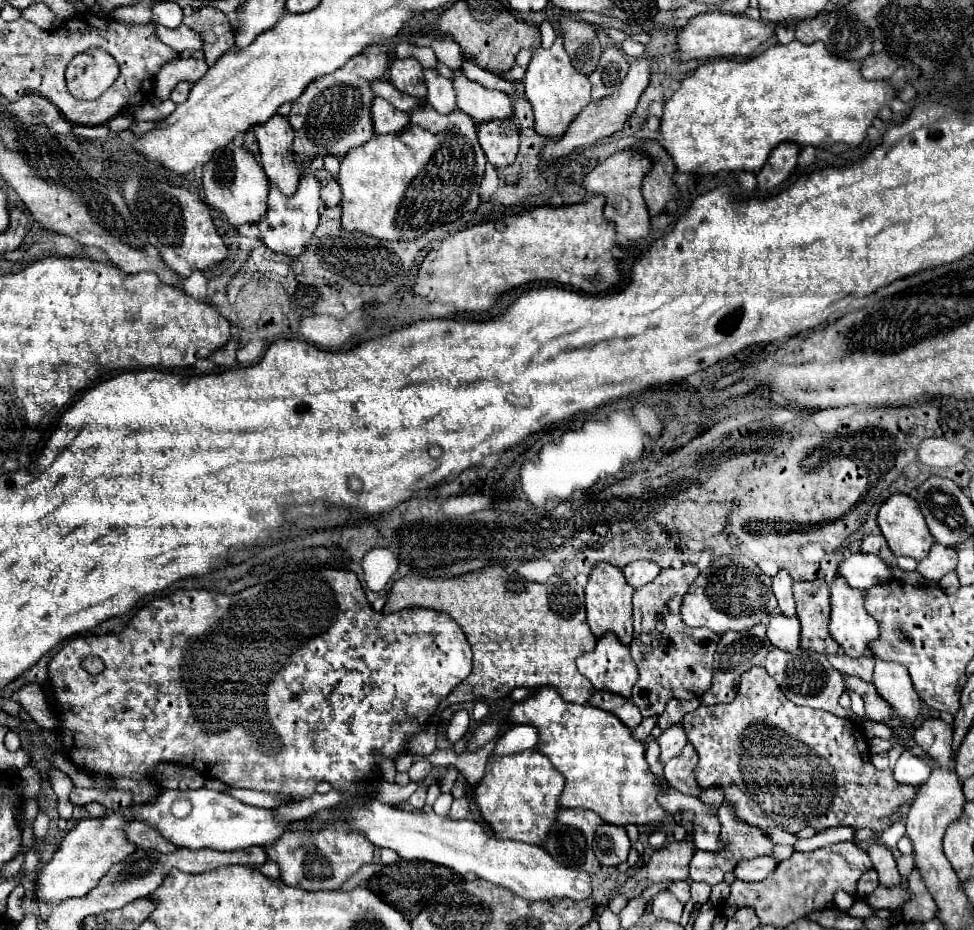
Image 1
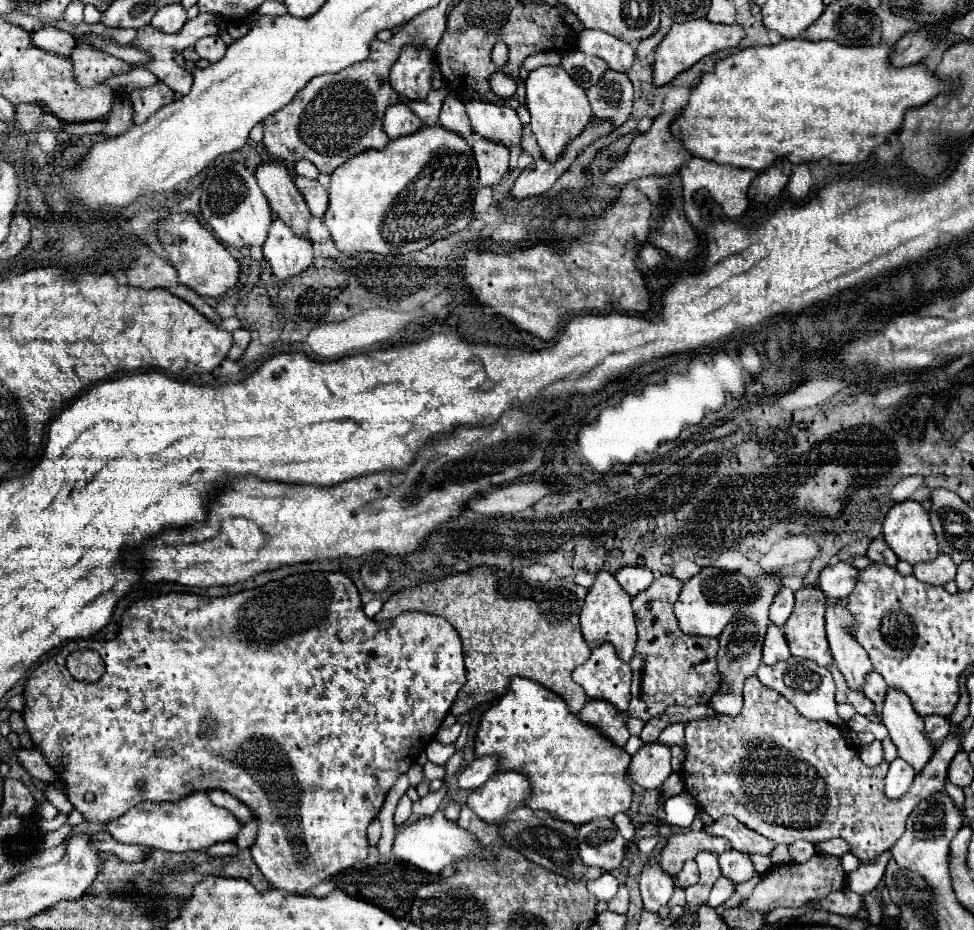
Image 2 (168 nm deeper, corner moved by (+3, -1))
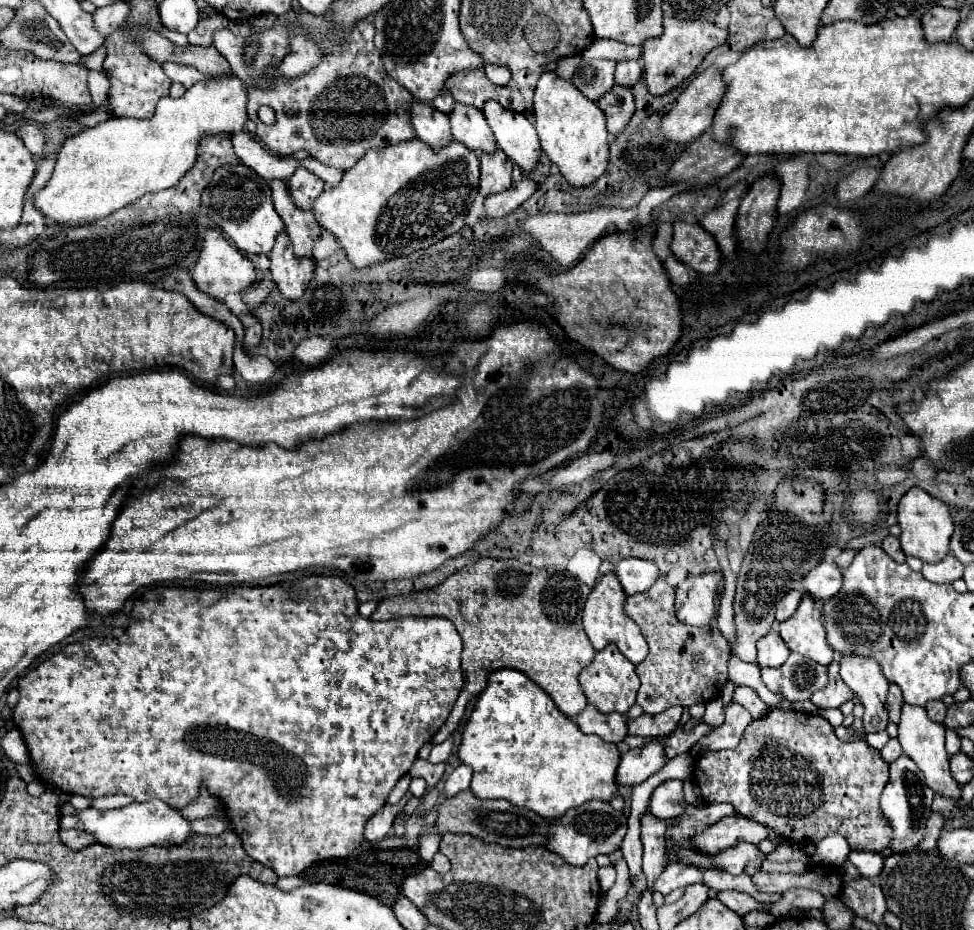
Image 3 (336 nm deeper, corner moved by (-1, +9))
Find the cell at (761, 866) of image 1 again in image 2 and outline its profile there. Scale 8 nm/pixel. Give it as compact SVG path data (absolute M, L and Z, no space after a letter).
M724 876L718 878L716 884L712 886L712 892L710 892L710 898L708 898L708 906L712 906L712 908L722 906L734 894L734 890L736 890L736 886L728 878L724 878Z

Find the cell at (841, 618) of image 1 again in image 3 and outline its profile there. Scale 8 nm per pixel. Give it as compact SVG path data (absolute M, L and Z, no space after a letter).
M856 654L840 656L840 676L858 696L860 704L866 708L864 728L866 732L886 730L886 692L888 682L882 678L882 670L874 658L858 658Z

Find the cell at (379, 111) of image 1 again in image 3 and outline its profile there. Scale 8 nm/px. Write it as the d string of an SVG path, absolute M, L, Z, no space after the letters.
M412 102L410 104L410 124L420 140L430 144L434 150L440 150L452 140L448 116L432 108L426 102Z

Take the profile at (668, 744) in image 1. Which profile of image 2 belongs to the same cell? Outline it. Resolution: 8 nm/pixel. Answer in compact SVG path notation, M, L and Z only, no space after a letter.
M664 744L642 746L628 766L628 776L640 788L658 788L672 774L670 768L670 748Z

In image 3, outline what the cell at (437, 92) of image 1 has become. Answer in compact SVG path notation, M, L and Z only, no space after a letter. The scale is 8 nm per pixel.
M456 102L454 110L448 114L454 140L466 144L476 152L494 152L496 142L490 126L484 120L482 110Z

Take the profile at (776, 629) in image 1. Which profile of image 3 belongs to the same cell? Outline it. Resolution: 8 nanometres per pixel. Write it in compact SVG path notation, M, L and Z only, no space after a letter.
M770 630L764 638L758 640L758 666L782 666L788 658L790 650L782 642L782 636L776 630Z

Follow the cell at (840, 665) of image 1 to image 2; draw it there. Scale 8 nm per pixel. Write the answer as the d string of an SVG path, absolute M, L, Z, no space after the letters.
M872 672L872 676L868 676L868 680L866 680L864 694L874 702L874 706L876 706L874 714L878 718L882 718L882 704L884 704L886 692L888 692L888 684L882 680L882 676L878 672Z

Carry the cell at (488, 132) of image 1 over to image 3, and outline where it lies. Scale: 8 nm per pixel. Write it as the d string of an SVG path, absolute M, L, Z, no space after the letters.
M496 148L494 154L480 154L480 194L490 196L512 186L510 158Z

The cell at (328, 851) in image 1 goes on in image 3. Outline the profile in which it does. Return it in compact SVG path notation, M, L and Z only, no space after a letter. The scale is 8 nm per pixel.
M312 574L312 576L304 576L296 584L274 584L274 586L252 586L252 588L250 586L234 586L234 588L216 588L216 590L194 590L194 588L184 588L184 586L154 587L134 602L132 612L130 612L130 624L120 638L86 638L82 642L68 644L58 654L46 658L34 670L30 670L24 678L20 678L20 682L18 682L20 700L14 708L14 724L18 726L18 730L22 732L22 736L26 740L26 746L30 750L30 762L32 762L32 768L38 774L40 782L48 782L48 784L60 788L62 792L80 794L80 796L88 796L88 798L112 796L112 794L132 796L136 802L146 802L146 800L158 798L158 800L164 800L166 804L170 804L172 808L184 808L186 804L190 804L198 796L200 786L204 784L216 798L224 800L226 814L232 820L234 832L242 838L244 850L248 856L252 856L256 862L272 868L280 878L282 876L300 876L304 870L308 870L316 862L350 856L364 842L364 828L366 828L368 818L374 816L386 804L386 798L388 798L390 790L394 788L394 784L398 782L398 778L408 774L410 766L418 758L418 750L426 742L430 742L432 736L438 732L438 728L446 722L446 718L448 718L448 714L450 714L450 710L452 710L452 706L460 694L460 688L464 686L464 674L460 668L460 652L462 652L462 638L456 632L454 624L446 618L440 618L440 616L420 616L420 618L404 616L404 618L392 618L386 622L374 622L370 618L362 618L358 614L356 590L342 576L314 576Z

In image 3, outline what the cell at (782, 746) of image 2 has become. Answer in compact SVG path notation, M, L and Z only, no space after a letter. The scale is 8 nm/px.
M770 708L764 716L748 724L734 750L700 754L692 778L706 804L730 802L740 816L762 822L790 842L816 844L828 834L842 834L852 850L882 852L890 844L890 826L886 826L880 810L880 794L888 782L888 762L882 760L880 750L870 748L864 740L838 740L834 728L822 716Z

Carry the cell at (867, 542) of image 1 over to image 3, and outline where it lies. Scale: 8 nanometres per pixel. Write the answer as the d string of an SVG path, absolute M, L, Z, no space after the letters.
M886 536L886 538L882 540L880 548L882 548L890 558L894 558L896 562L906 562L906 556L904 556L904 552L902 552L902 548L900 548L898 538L894 538L894 536Z

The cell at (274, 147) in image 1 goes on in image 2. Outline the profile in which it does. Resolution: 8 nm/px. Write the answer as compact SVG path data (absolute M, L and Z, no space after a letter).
M276 160L266 162L256 170L256 178L272 212L290 226L296 236L306 236L310 212L286 166Z

